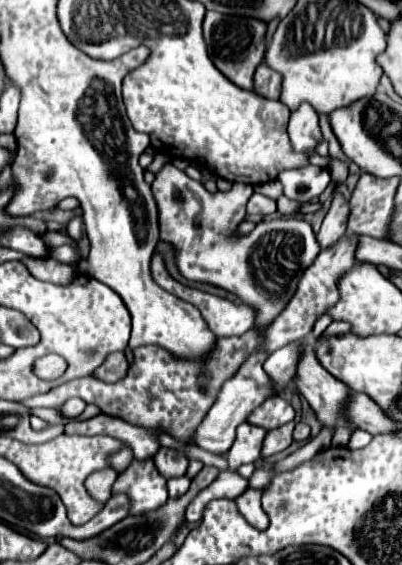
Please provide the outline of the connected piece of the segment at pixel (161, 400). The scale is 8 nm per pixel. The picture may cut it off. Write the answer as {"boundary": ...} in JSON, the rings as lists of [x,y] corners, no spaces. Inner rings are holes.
{"boundary":[[[347,232],[337,244],[323,248],[321,254],[315,258],[315,262],[307,268],[303,274],[297,292],[293,294],[291,302],[285,306],[285,310],[265,326],[265,330],[251,328],[243,336],[231,336],[231,338],[219,338],[215,344],[215,350],[211,352],[211,358],[207,362],[191,362],[191,360],[177,360],[171,356],[167,350],[159,346],[143,346],[137,348],[135,362],[129,368],[129,374],[115,382],[115,384],[97,384],[93,376],[87,378],[77,378],[71,382],[65,382],[57,388],[53,388],[47,394],[39,394],[33,398],[23,400],[21,404],[27,408],[57,408],[61,406],[67,398],[79,396],[85,402],[97,404],[103,414],[109,416],[123,416],[123,420],[129,420],[133,424],[141,424],[145,428],[163,428],[167,434],[173,438],[181,438],[185,442],[191,442],[191,434],[195,432],[195,424],[203,420],[207,414],[207,408],[215,402],[215,396],[219,394],[223,382],[231,378],[239,366],[247,360],[251,352],[257,348],[263,348],[267,354],[273,350],[283,348],[287,342],[295,342],[305,338],[315,320],[339,300],[337,292],[337,280],[343,276],[353,266],[353,254],[359,244],[359,234]]]}

